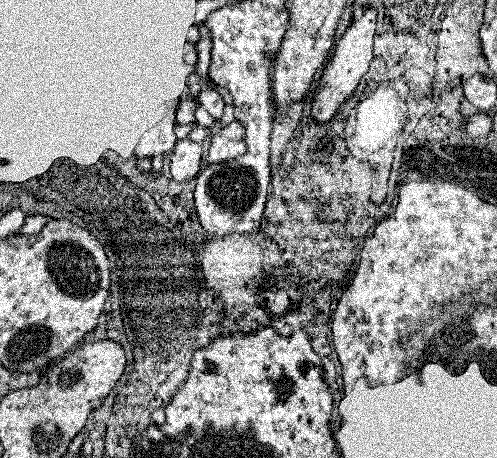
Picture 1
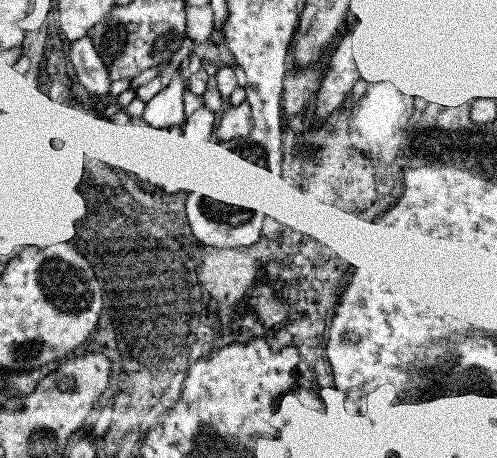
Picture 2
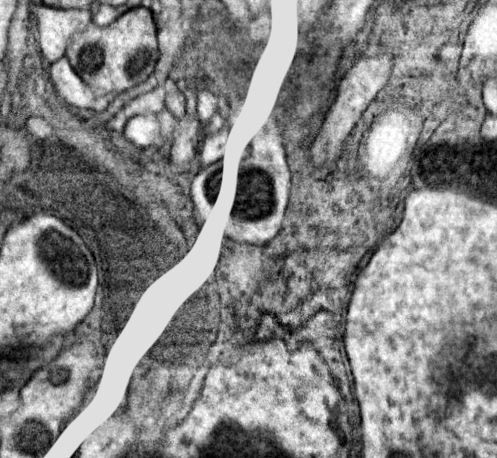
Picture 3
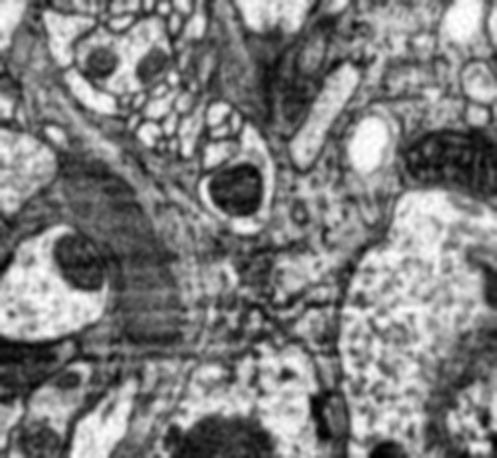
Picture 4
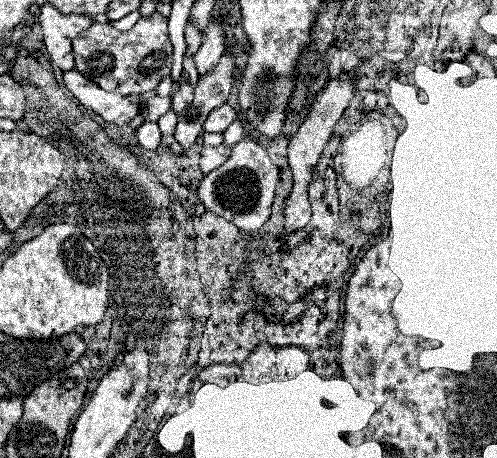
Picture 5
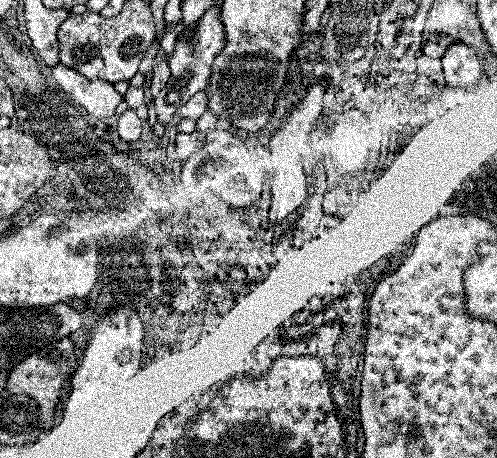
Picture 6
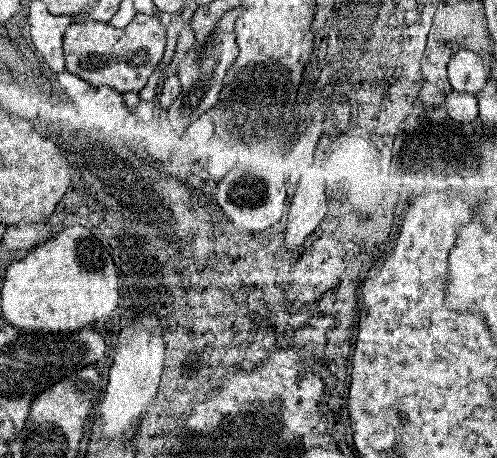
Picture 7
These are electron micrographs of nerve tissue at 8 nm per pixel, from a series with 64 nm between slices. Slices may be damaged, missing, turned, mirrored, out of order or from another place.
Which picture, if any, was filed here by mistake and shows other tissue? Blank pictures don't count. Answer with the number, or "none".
none

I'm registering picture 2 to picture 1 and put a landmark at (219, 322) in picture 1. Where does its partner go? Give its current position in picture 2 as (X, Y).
(215, 331)

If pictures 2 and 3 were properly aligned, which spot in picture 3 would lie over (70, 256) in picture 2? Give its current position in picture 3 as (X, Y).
(65, 230)

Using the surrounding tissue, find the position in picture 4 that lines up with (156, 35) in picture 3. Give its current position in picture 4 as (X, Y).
(170, 42)

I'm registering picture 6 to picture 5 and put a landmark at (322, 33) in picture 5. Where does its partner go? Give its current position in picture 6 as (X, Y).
(306, 24)

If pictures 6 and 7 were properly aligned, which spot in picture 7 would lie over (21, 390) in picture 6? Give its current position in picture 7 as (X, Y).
(46, 419)

